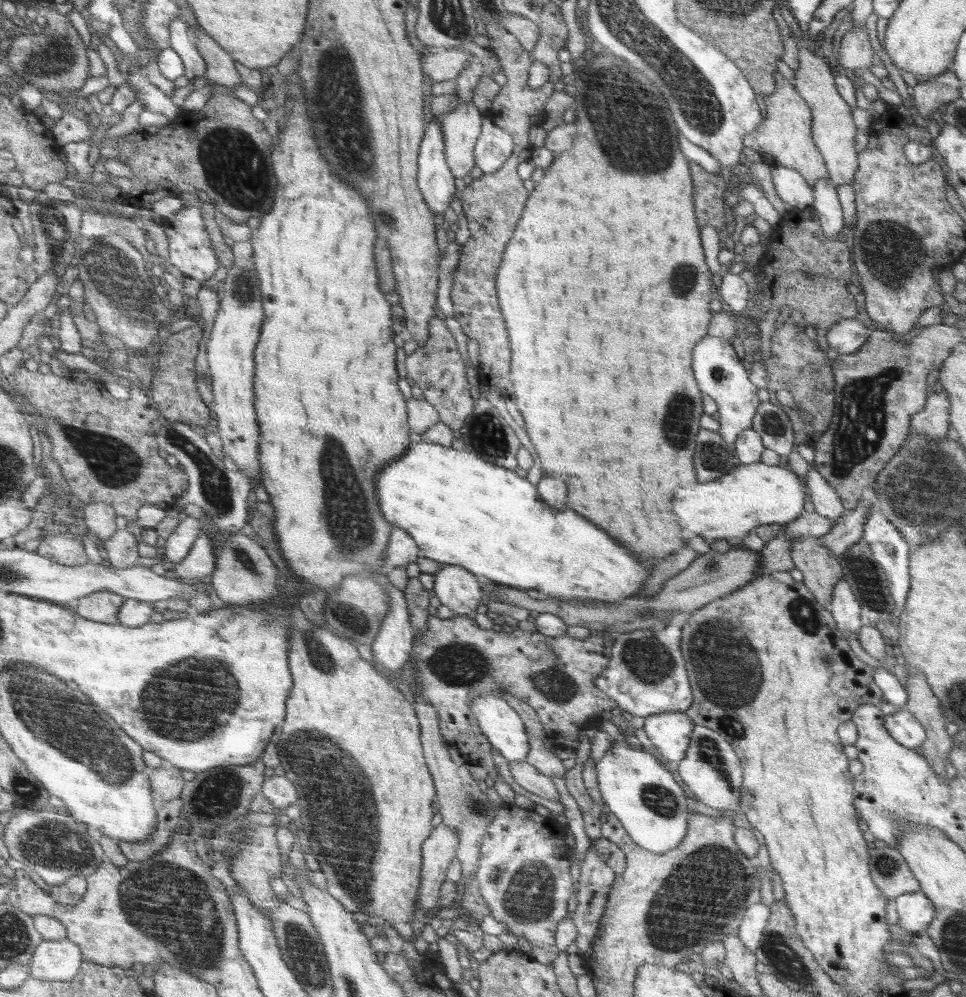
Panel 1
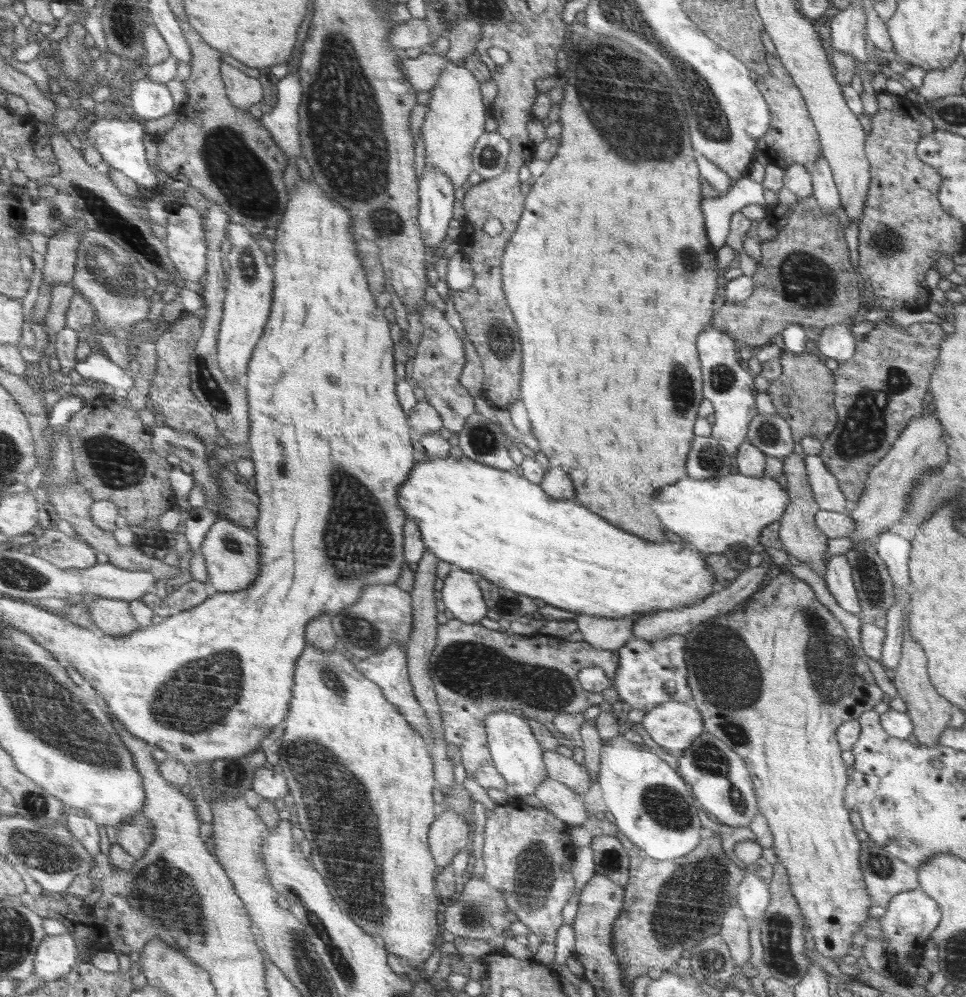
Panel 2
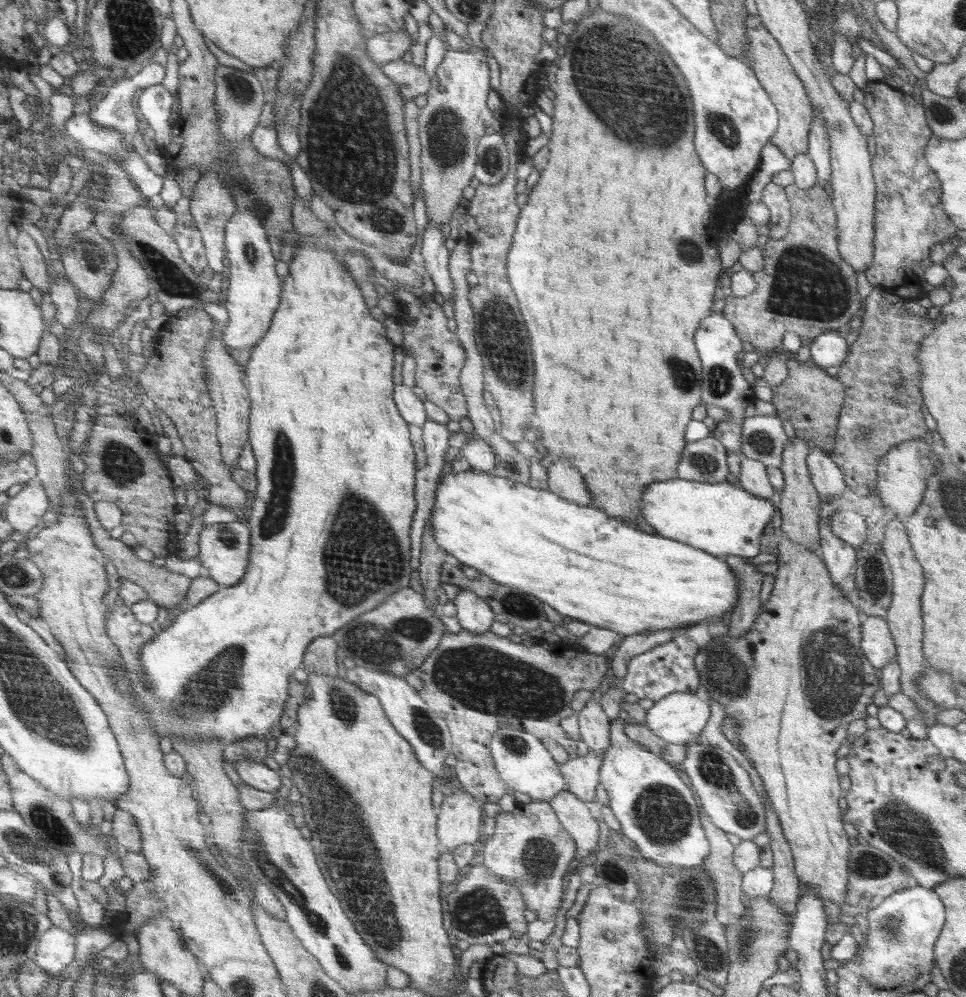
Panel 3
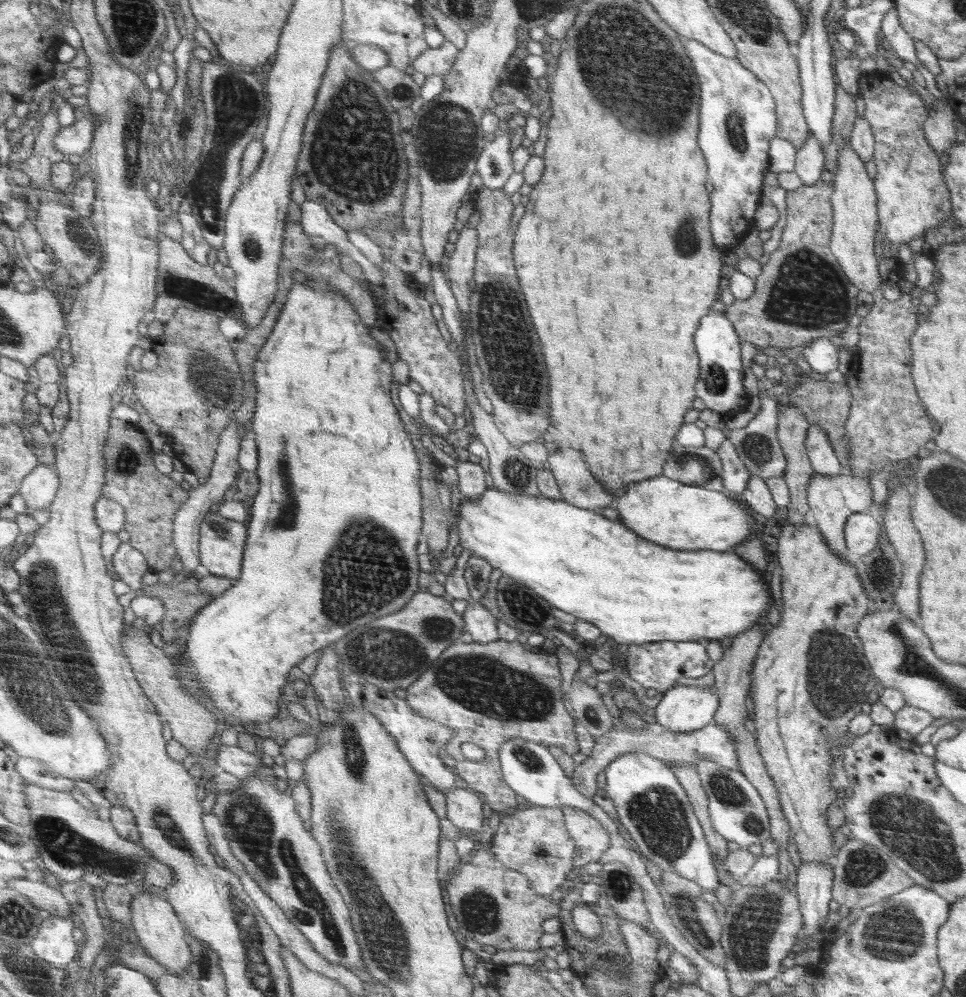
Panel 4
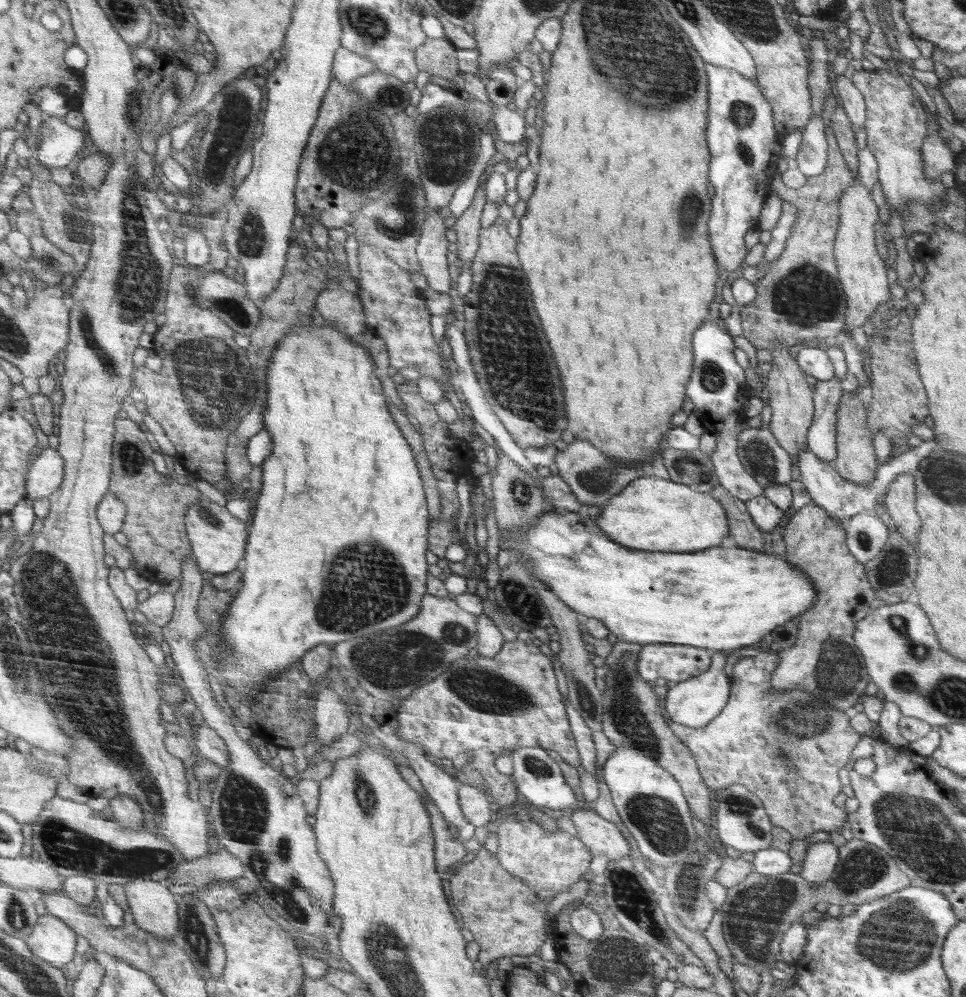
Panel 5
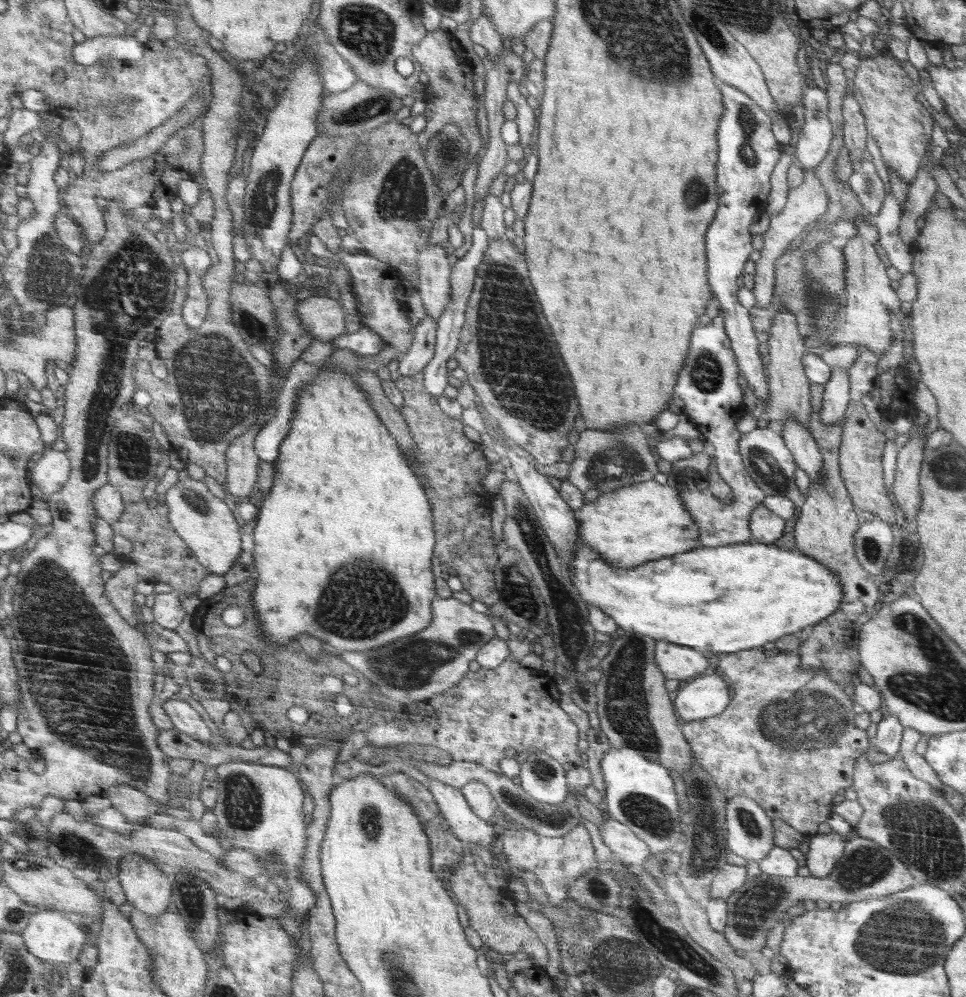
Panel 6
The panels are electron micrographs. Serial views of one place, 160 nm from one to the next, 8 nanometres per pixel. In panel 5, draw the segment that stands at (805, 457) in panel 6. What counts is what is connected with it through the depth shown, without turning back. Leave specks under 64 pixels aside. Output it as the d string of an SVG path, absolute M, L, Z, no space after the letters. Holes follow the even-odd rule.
M936 438L922 441L920 445L912 447L911 450L902 453L890 463L884 463L881 468L878 468L874 481L868 485L856 485L856 483L844 479L838 472L833 470L829 463L820 460L814 453L810 452L809 448L806 448L806 450L800 452L800 456L798 456L800 480L804 484L804 487L806 487L806 492L810 494L812 502L824 508L829 514L830 520L834 520L836 524L843 524L845 526L850 518L858 513L873 513L877 507L877 498L887 494L887 489L890 484L896 480L896 476L898 476L898 474L914 475L920 462L928 457L928 454L934 450L936 445L938 445Z

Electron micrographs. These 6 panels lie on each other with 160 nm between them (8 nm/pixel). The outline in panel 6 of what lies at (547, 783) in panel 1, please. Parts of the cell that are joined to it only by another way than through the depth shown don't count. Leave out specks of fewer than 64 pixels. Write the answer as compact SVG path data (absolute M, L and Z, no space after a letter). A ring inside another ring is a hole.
M607 816L603 826L598 826L604 844L610 848L614 860L632 867L642 867L650 856L647 844L625 824Z

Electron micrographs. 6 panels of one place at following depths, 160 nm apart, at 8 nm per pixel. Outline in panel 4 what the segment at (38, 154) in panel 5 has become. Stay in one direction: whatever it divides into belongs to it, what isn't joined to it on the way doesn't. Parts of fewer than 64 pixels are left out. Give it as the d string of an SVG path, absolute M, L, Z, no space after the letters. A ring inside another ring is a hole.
M83 117L72 126L61 127L57 132L54 143L57 151L65 154L87 155L93 141L93 132L98 124L94 117Z

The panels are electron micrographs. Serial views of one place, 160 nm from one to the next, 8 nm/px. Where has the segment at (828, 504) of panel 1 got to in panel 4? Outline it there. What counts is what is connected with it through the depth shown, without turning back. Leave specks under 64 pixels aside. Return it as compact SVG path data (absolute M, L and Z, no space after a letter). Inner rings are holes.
M818 425L809 427L806 445L815 474L834 477L845 472L844 466L838 461L836 450L833 449L833 445L830 444L829 437L822 427Z

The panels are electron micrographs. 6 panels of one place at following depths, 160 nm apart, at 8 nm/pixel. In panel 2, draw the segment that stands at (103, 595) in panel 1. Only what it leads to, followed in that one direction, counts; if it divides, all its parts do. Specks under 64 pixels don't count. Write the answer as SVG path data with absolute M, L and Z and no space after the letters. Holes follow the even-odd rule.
M90 597L86 605L95 626L110 636L124 636L142 627L134 620L126 600Z

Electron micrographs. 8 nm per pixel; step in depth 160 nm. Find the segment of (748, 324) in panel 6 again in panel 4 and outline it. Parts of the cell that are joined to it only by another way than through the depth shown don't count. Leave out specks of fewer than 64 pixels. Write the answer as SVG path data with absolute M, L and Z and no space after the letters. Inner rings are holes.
M696 40L684 42L684 48L686 52L690 52L694 68L698 68L698 80L702 80L702 134L698 136L697 143L706 154L706 164L710 164L710 184L714 191L711 196L714 206L710 212L713 240L726 250L725 246L734 246L738 242L736 234L746 232L740 230L740 220L747 220L750 224L755 222L754 212L757 212L758 200L763 196L762 180L767 180L764 174L769 172L769 149L772 147L772 140L776 138L778 120L775 100L769 88L736 60L722 58Z

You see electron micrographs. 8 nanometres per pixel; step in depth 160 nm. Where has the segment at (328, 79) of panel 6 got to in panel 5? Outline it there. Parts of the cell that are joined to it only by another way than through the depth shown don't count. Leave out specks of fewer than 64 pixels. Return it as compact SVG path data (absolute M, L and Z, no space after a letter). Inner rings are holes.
M342 47L333 60L332 71L332 78L341 82L352 82L374 72L375 66L372 60Z

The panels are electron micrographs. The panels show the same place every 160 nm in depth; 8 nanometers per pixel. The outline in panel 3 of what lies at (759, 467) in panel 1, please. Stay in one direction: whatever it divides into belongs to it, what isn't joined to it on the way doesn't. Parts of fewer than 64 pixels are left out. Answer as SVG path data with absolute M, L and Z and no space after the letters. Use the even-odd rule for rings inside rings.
M664 480L654 484L642 500L646 522L660 536L693 545L694 548L719 554L752 558L760 554L760 532L776 512L774 499L754 496L737 481L705 484L688 480Z

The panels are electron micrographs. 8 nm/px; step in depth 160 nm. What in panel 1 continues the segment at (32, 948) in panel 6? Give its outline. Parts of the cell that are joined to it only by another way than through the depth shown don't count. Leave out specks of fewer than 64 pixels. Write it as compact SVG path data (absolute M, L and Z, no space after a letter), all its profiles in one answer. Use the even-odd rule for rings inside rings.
M45 939L31 960L29 977L46 981L69 981L77 976L84 963L84 954L73 941Z

